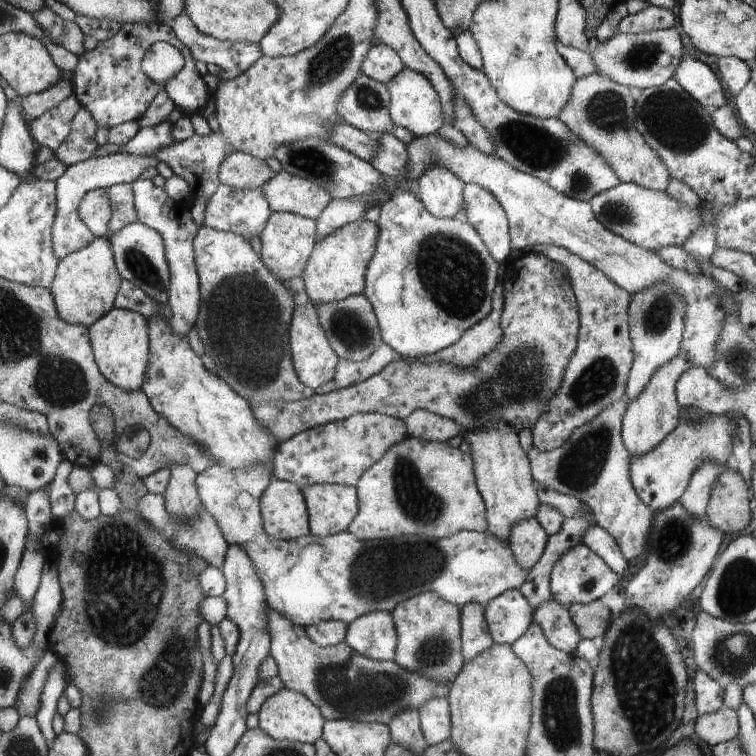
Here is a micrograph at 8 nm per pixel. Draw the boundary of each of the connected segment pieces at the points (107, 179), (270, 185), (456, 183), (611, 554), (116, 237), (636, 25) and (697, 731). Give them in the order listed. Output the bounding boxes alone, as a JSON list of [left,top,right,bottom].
[[53,152,159,259],[261,170,334,220],[418,165,464,218],[582,524,627,577],[109,221,171,306],[617,5,675,35],[694,706,738,746]]

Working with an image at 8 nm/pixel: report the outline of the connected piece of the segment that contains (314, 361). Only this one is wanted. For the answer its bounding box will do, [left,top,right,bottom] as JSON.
[284,277,341,392]

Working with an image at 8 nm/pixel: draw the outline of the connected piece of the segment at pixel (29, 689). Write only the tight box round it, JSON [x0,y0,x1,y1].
[13,650,59,718]

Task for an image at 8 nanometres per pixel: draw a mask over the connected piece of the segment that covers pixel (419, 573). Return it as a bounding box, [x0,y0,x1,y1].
[196,464,529,627]

